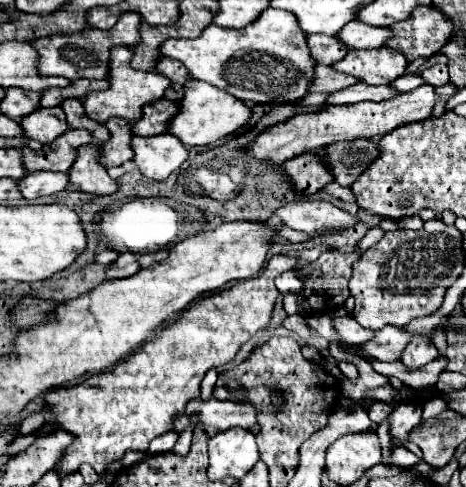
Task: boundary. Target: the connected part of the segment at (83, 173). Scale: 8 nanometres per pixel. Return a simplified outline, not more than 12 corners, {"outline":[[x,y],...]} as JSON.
{"outline":[[79,147],[67,171],[85,193],[111,195],[117,181],[97,161],[97,147]]}

